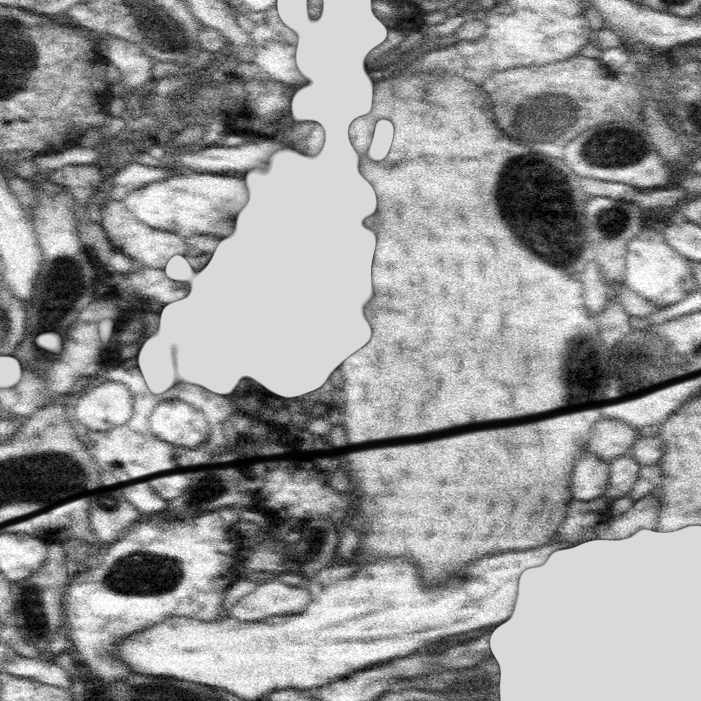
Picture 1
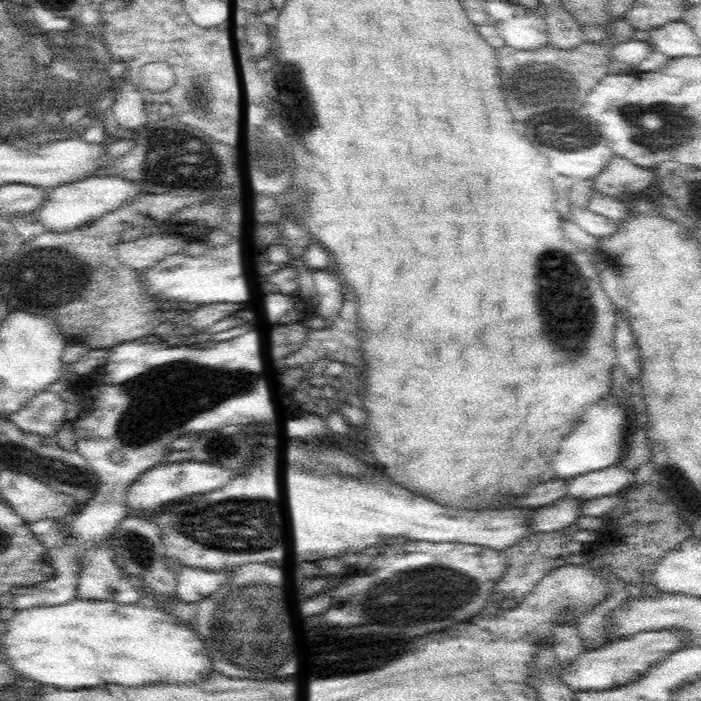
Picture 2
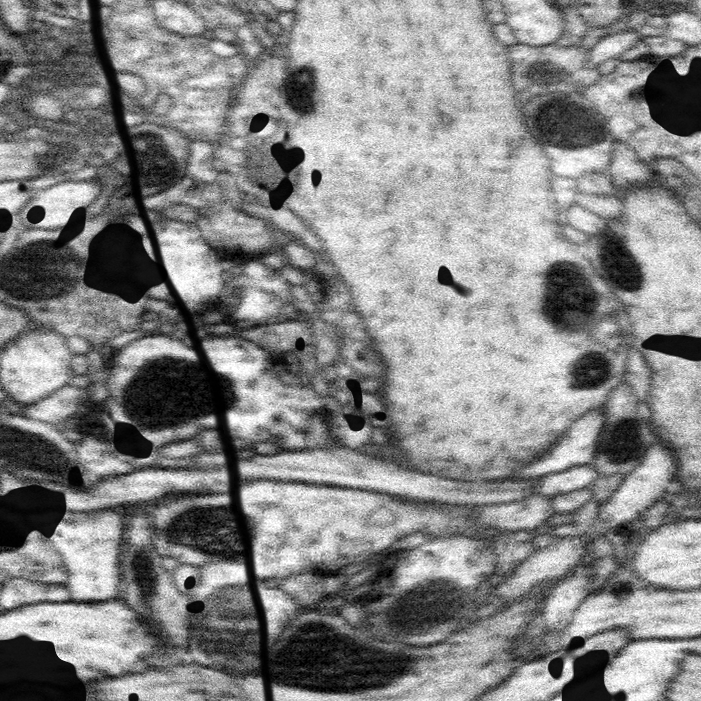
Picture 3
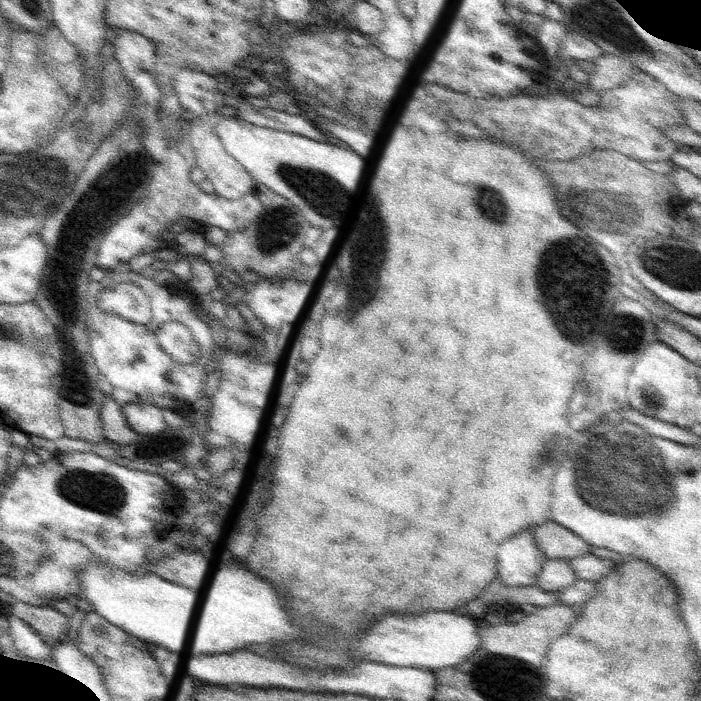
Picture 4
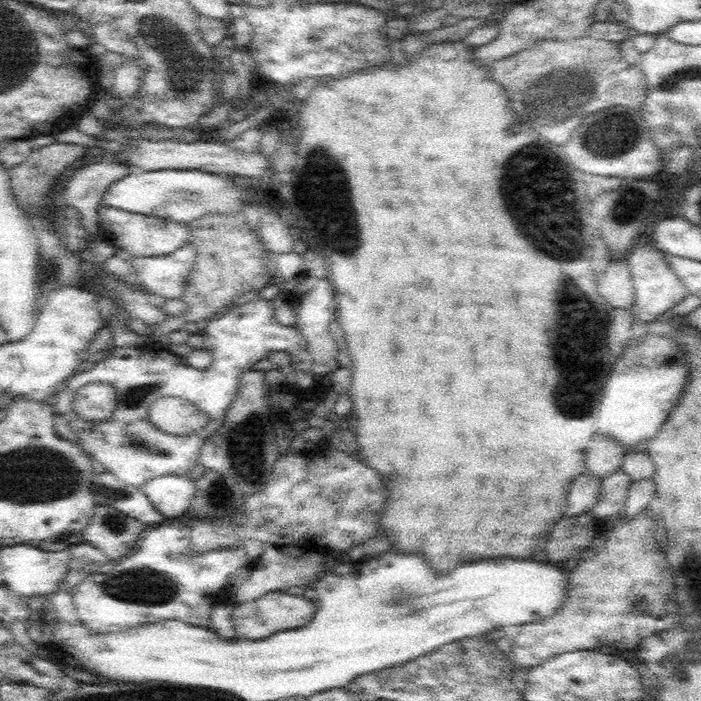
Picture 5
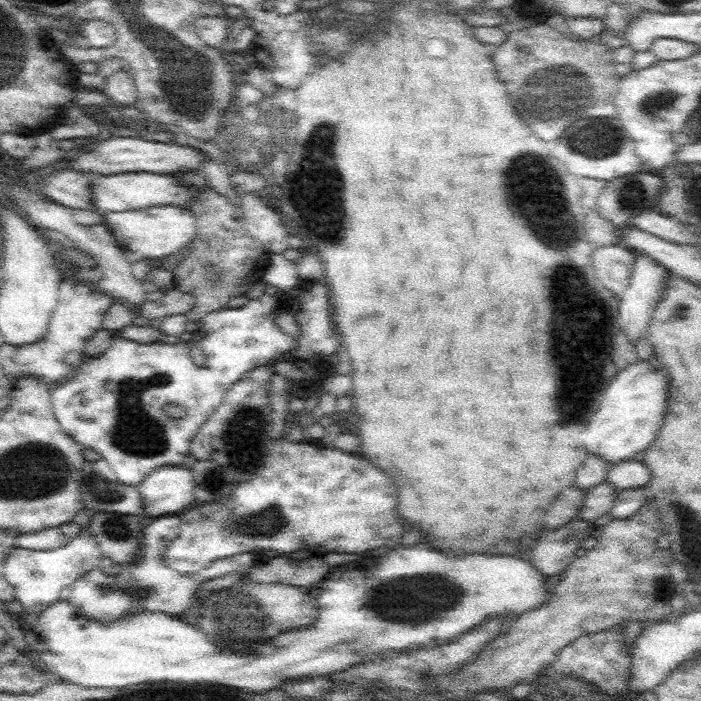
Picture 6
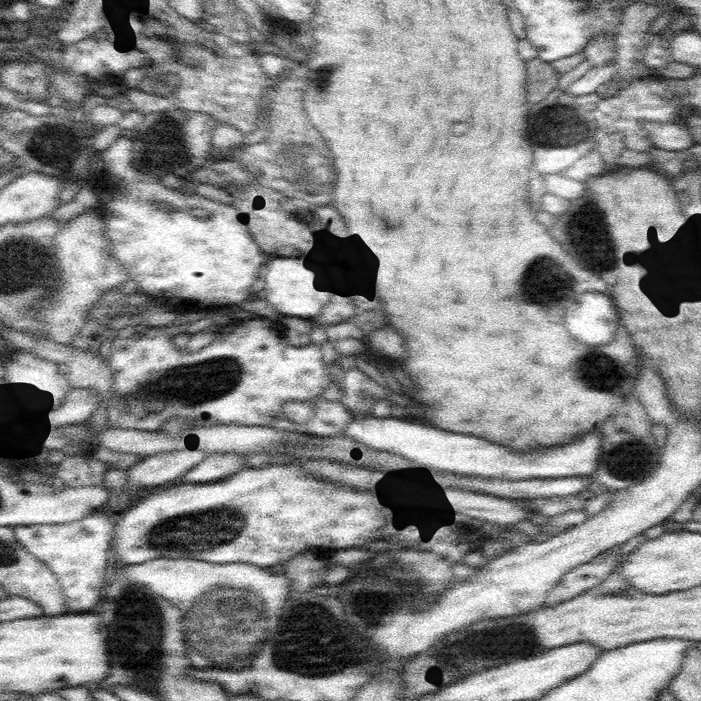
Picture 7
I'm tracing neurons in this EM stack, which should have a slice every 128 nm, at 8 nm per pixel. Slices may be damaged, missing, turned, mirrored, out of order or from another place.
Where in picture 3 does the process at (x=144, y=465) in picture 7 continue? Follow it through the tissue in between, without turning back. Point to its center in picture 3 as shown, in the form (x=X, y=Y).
(x=340, y=467)

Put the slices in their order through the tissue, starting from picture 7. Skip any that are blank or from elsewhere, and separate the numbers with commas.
7, 3, 2, 6, 5, 1, 4

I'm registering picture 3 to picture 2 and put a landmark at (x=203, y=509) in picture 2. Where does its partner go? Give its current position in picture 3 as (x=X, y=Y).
(x=212, y=512)

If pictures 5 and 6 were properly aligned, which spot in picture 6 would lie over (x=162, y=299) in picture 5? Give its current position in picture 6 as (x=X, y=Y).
(x=163, y=298)

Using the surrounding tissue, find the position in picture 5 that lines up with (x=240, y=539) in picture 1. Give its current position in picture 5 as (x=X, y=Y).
(x=247, y=554)

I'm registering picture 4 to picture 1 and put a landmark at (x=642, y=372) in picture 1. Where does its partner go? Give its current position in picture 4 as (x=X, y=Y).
(x=604, y=472)

